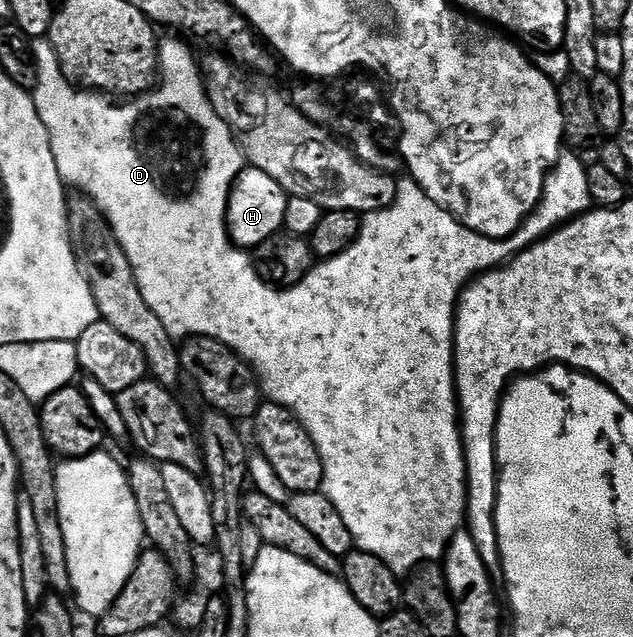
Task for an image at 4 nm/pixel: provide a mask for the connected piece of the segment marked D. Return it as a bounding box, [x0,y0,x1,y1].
[30,37,593,576]

